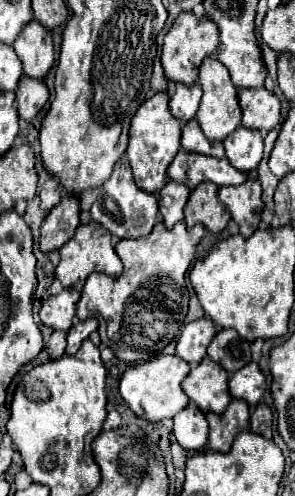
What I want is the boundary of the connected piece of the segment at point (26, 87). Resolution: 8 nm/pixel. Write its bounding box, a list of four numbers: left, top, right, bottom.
[16,76,50,122]

